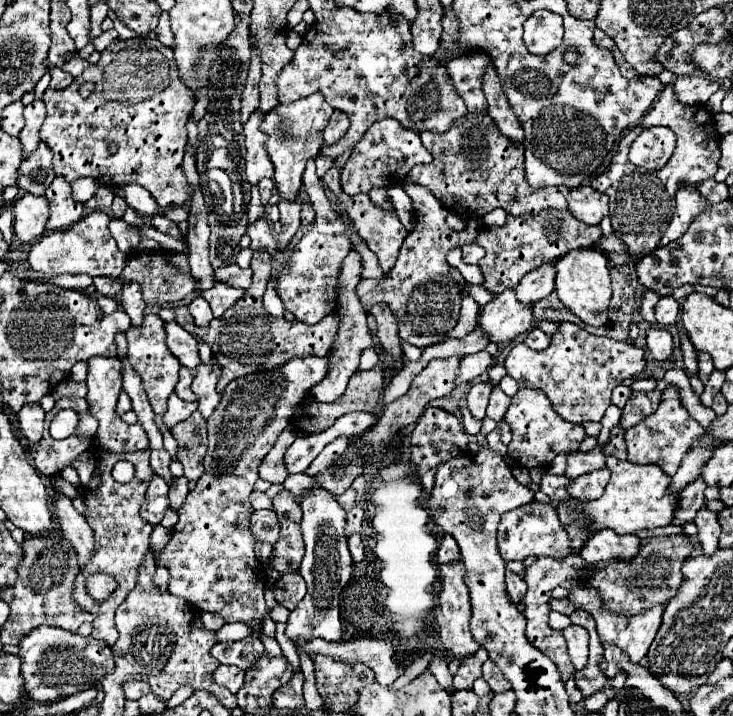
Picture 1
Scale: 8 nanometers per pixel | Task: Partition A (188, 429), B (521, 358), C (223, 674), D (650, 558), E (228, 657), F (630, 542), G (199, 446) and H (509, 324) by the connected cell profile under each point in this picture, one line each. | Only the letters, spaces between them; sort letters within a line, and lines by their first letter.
A G
B
C
D
E
F
H

